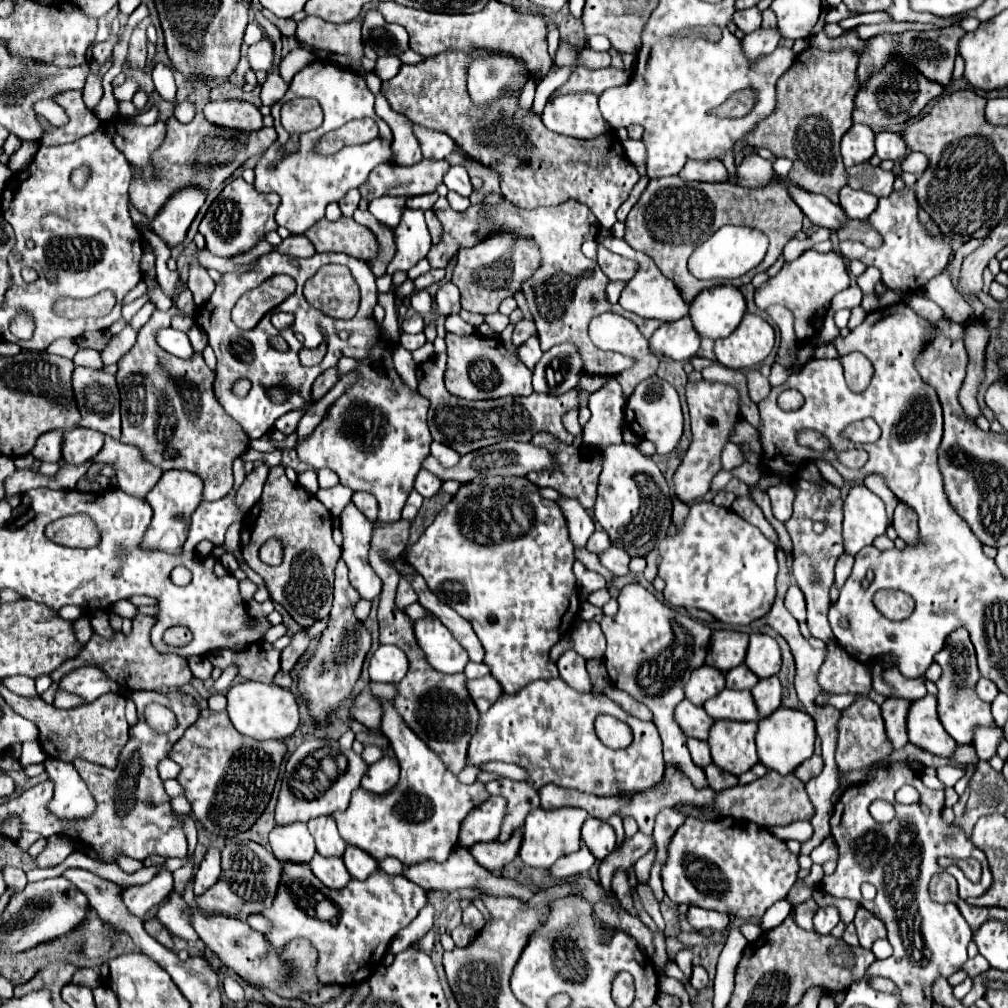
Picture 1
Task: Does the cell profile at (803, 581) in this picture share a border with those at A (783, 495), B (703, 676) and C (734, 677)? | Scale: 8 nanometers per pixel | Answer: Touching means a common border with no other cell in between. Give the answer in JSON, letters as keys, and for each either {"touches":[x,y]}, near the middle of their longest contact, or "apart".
{"A":{"touches":[792,505]},"B":"apart","C":"apart"}

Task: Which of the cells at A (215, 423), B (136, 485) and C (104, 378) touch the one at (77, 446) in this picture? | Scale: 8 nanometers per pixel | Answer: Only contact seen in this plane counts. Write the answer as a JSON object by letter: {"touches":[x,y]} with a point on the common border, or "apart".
{"A":"apart","B":{"touches":[101,449]},"C":{"touches":[92,428]}}

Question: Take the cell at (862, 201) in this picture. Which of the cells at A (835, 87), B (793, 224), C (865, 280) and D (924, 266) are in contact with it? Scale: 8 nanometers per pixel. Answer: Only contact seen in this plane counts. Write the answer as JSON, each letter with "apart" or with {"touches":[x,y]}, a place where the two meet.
{"A":{"touches":[839,193]},"B":"apart","C":"apart","D":{"touches":[875,208]}}

